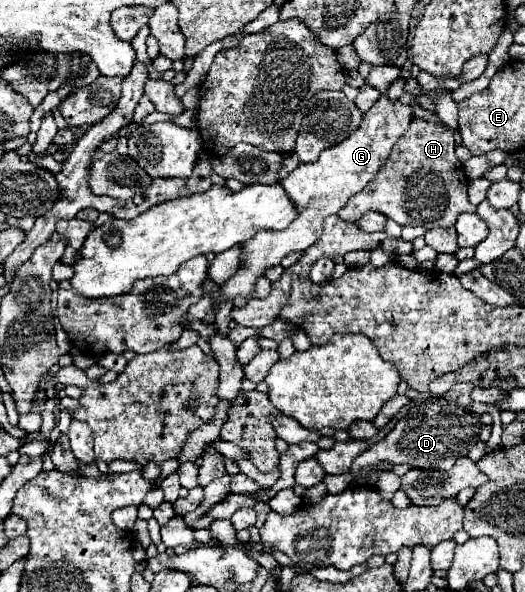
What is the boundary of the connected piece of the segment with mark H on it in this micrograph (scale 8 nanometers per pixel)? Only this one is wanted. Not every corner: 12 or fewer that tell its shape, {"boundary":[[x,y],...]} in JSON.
{"boundary":[[414,118],[338,216],[454,226],[468,178],[448,126]]}

